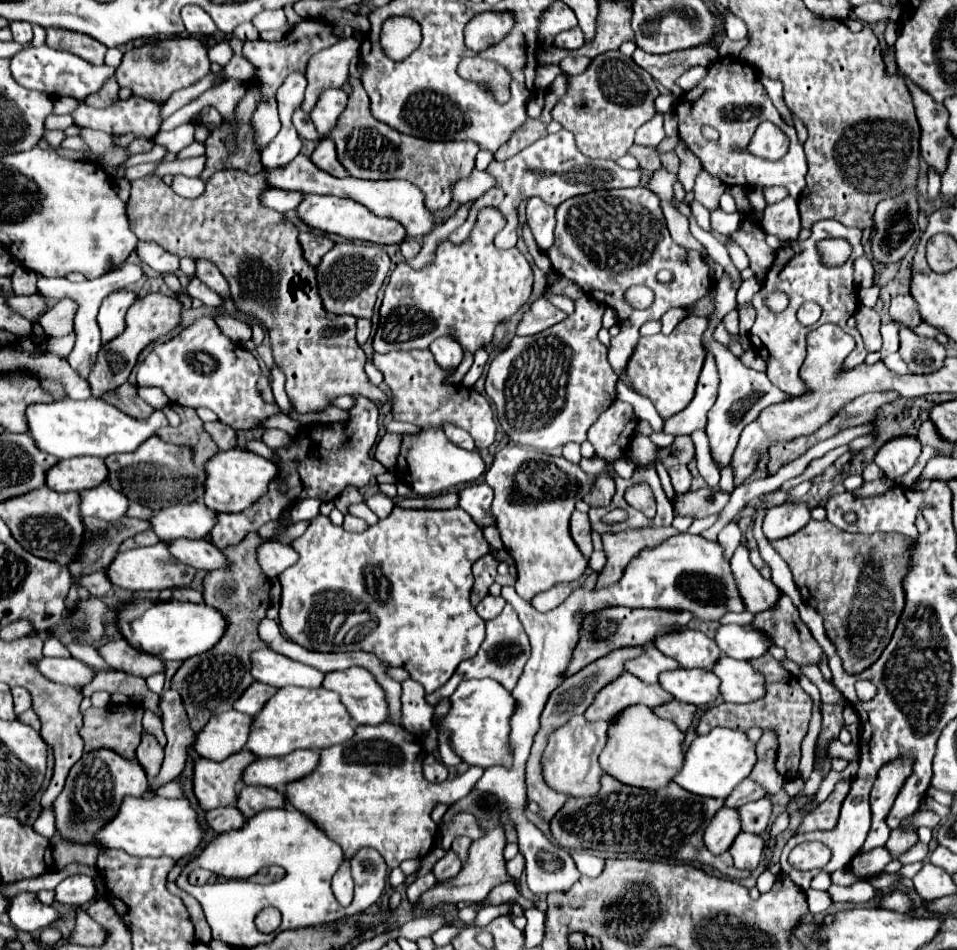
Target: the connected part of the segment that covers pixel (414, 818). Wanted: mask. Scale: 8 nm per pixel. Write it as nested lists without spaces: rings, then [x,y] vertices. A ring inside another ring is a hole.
[[[389,723],[357,725],[351,741],[333,745],[331,749],[321,751],[319,769],[315,769],[315,773],[309,773],[307,777],[303,777],[303,781],[295,781],[285,787],[287,805],[291,805],[293,809],[297,809],[305,817],[309,817],[327,837],[335,839],[345,853],[345,863],[343,863],[341,871],[337,871],[333,877],[333,893],[341,905],[349,905],[353,899],[351,857],[361,847],[377,849],[389,869],[399,867],[405,859],[425,857],[433,849],[435,835],[437,835],[437,823],[431,819],[431,809],[437,803],[451,805],[457,799],[461,799],[463,795],[469,795],[469,791],[477,783],[477,779],[483,775],[481,767],[469,767],[467,773],[463,773],[461,777],[435,785],[423,777],[423,771],[421,771],[423,757],[425,757],[423,743],[403,727],[395,727]]]

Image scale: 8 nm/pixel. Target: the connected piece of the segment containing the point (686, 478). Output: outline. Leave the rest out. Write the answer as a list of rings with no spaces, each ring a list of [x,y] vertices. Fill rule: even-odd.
[[[677,465],[677,467],[671,467],[669,469],[669,477],[671,477],[671,483],[675,487],[675,493],[687,493],[689,491],[689,485],[691,485],[691,473],[685,465]]]

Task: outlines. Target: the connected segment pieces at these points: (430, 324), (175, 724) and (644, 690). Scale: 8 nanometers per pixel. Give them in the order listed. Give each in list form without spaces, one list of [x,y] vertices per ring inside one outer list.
[[[483,207],[471,237],[467,237],[463,245],[455,245],[449,239],[441,241],[435,249],[435,259],[423,269],[399,263],[385,289],[373,349],[377,353],[427,349],[429,343],[441,335],[453,335],[461,347],[471,353],[485,347],[493,337],[495,325],[499,325],[503,317],[513,315],[527,301],[533,285],[527,259],[517,249],[499,251],[493,245],[493,237],[503,225],[505,217],[499,209]]]
[[[165,691],[159,707],[163,711],[163,731],[167,737],[167,745],[163,767],[151,785],[173,781],[183,771],[187,749],[191,747],[195,737],[187,721],[187,711],[183,709],[183,701],[177,691]]]
[[[623,673],[615,681],[611,681],[611,685],[605,685],[595,695],[595,701],[585,711],[585,717],[589,721],[597,721],[597,719],[611,721],[627,705],[643,703],[647,707],[655,707],[655,705],[661,705],[671,699],[673,697],[667,691],[663,691],[657,683],[647,685],[647,683],[639,681],[635,675]]]

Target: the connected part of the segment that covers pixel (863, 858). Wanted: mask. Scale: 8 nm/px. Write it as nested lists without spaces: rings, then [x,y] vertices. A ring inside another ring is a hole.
[[[875,847],[871,851],[858,854],[853,858],[853,873],[859,879],[871,879],[885,871],[885,867],[893,861],[891,853],[885,847]]]

